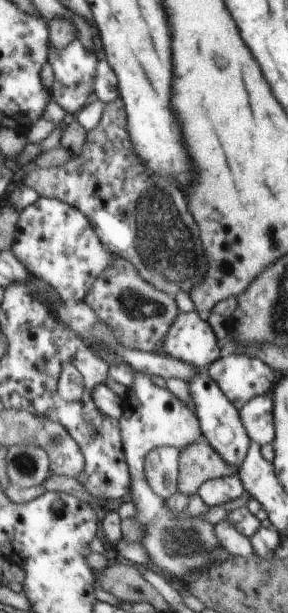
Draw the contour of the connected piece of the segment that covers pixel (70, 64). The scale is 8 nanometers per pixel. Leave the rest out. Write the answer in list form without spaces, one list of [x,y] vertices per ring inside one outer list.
[[[76,39],[61,52],[51,45],[48,62],[54,69],[55,81],[50,88],[53,100],[73,118],[93,97],[93,81],[99,58],[80,40]]]

